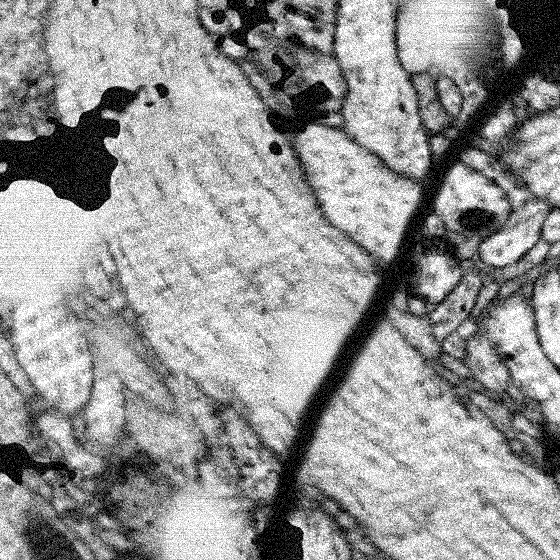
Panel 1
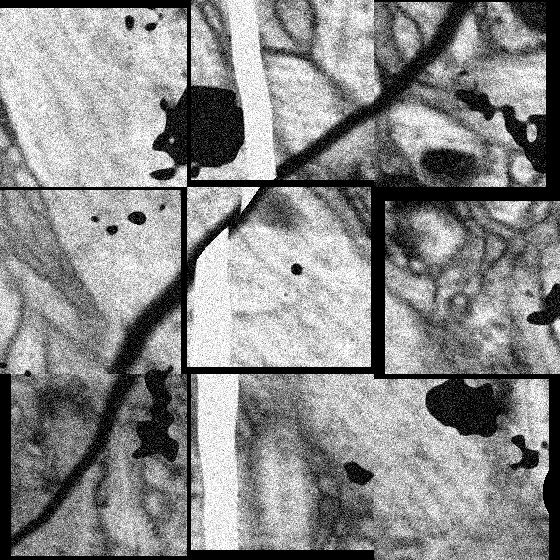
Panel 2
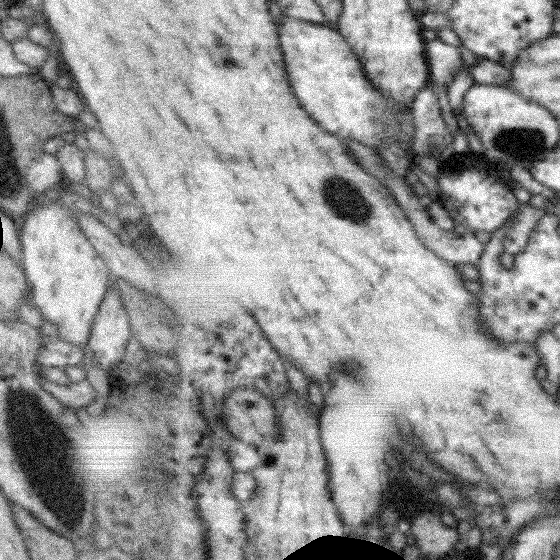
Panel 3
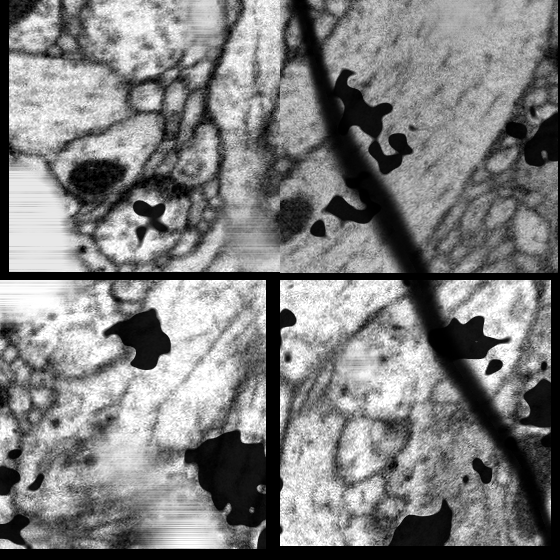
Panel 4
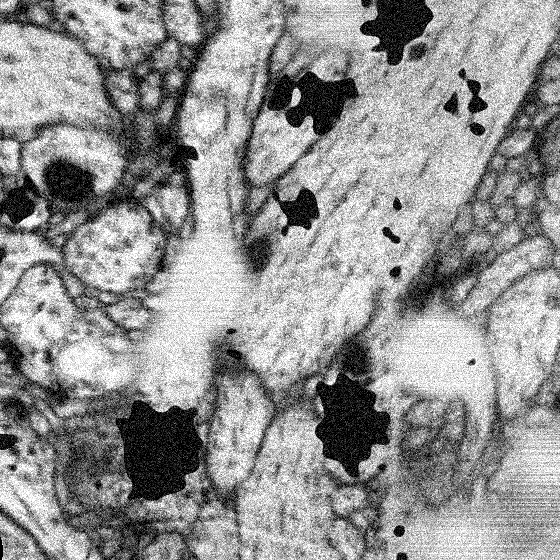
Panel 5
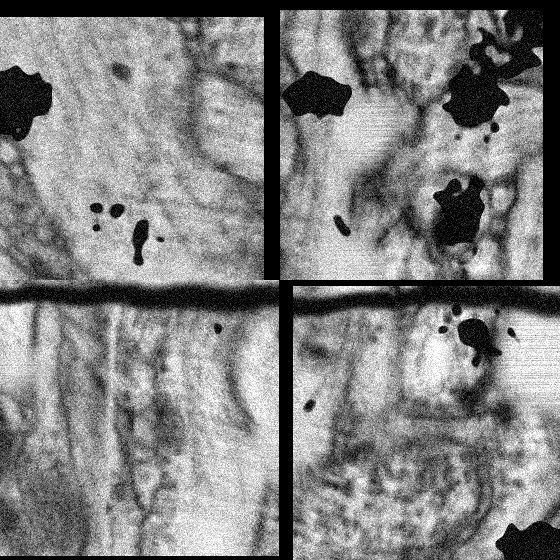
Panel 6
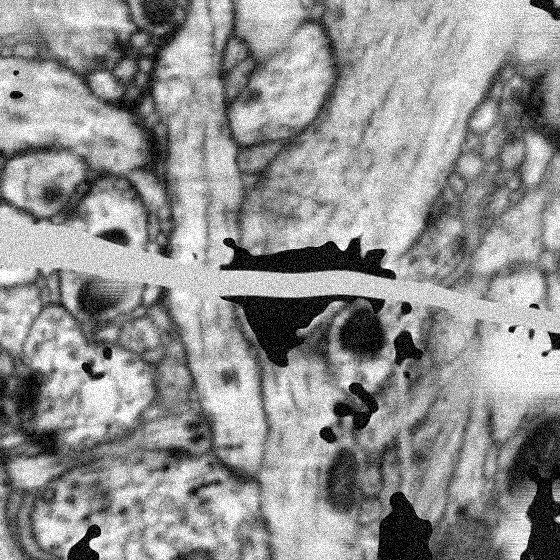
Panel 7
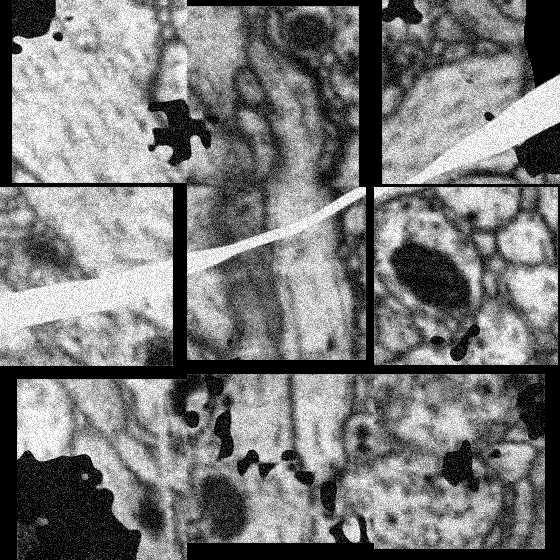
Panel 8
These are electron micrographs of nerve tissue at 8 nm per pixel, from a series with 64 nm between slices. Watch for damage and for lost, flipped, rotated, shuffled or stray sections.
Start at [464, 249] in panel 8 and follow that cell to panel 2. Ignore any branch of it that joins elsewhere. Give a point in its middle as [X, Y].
[430, 230]

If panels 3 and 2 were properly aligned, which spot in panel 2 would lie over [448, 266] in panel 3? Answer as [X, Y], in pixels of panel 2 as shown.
[402, 304]

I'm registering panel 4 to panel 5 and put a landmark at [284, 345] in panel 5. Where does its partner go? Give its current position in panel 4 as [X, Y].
[308, 303]

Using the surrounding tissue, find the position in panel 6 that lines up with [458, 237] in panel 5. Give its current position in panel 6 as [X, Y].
[49, 243]

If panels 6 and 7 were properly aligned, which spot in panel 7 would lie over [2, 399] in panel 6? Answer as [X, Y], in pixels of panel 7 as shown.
[518, 438]

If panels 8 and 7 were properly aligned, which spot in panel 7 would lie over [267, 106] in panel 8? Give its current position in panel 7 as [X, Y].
[214, 75]

